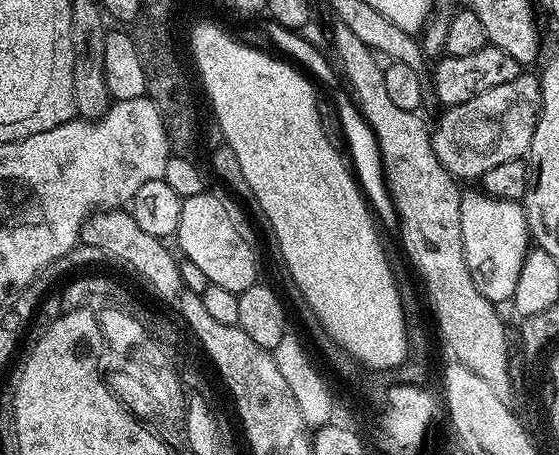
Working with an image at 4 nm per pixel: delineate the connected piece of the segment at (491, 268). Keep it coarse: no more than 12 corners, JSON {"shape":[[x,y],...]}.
{"shape":[[460,195],[466,268],[507,303],[530,249],[524,207]]}

